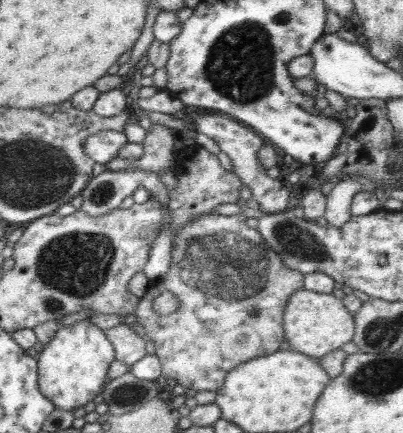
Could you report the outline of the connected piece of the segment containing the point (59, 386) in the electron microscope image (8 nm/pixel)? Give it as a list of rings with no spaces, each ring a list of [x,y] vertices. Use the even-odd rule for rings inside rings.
[[[86,319],[68,327],[60,326],[36,359],[38,388],[42,395],[56,408],[72,412],[75,407],[82,407],[101,394],[109,365],[116,357],[105,331],[94,326],[92,320]]]

